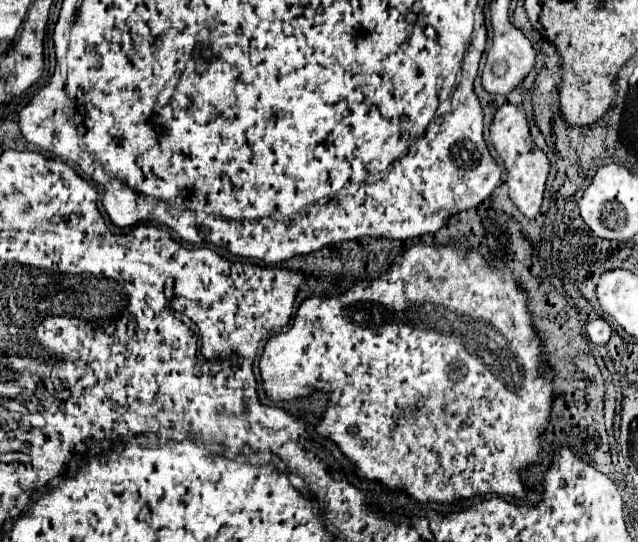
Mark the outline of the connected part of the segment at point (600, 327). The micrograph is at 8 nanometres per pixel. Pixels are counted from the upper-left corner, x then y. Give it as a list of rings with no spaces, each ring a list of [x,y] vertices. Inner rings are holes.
[[[597,318],[593,322],[587,324],[587,338],[593,342],[593,344],[607,344],[609,338],[611,338],[611,326],[609,322],[605,322],[603,318]]]

